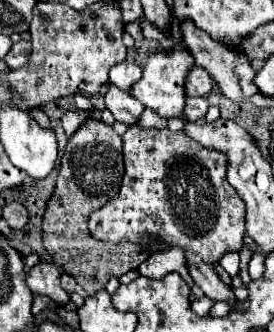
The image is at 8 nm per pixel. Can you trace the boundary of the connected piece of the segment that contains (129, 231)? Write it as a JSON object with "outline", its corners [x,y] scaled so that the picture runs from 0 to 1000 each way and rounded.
{"outline":[[[485,377],[449,407],[449,491],[456,521],[427,593],[412,593],[383,623],[339,636],[325,654],[332,708],[391,732],[478,726],[522,750],[536,750],[551,726],[588,738],[602,732],[602,744],[668,744],[690,828],[741,870],[741,883],[785,907],[843,907],[850,919],[858,895],[843,864],[799,840],[777,804],[821,762],[872,756],[894,708],[894,605],[821,539],[821,467],[807,467],[807,455],[741,443],[734,431],[690,419],[668,395],[631,401],[609,383],[529,389],[515,377]]]}

